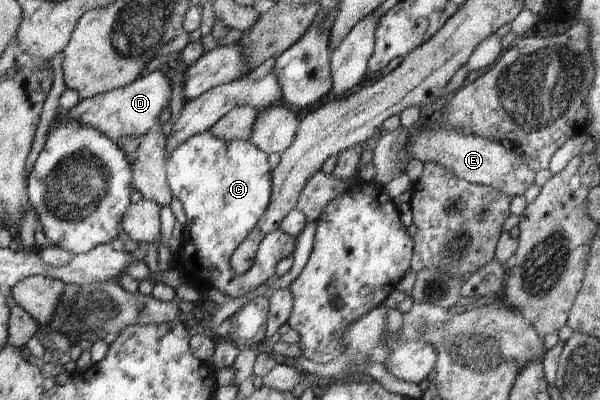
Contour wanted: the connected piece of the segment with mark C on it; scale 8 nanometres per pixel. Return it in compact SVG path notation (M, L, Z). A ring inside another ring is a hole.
M207 130L203 133L187 139L183 145L177 145L173 155L169 157L166 163L166 176L172 197L181 201L187 217L187 224L183 227L182 245L179 255L174 257L180 270L188 282L194 286L200 293L205 289L217 289L229 297L245 297L251 291L267 283L269 279L274 279L275 267L279 261L287 259L293 255L296 238L275 230L269 232L269 235L263 237L259 244L253 267L237 275L230 265L230 257L233 252L241 245L241 242L255 229L259 223L261 215L267 211L269 201L271 201L272 190L272 169L267 162L267 154L262 152L256 145L249 140L225 141Z

